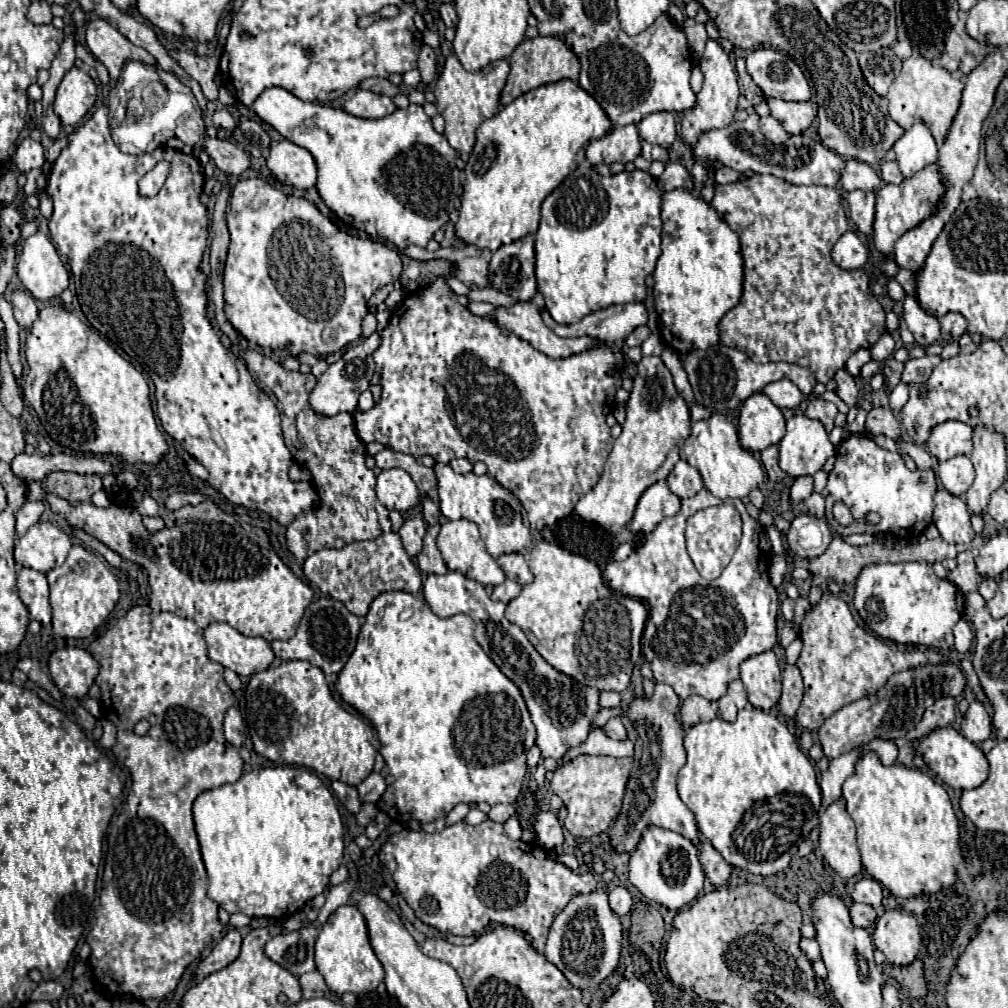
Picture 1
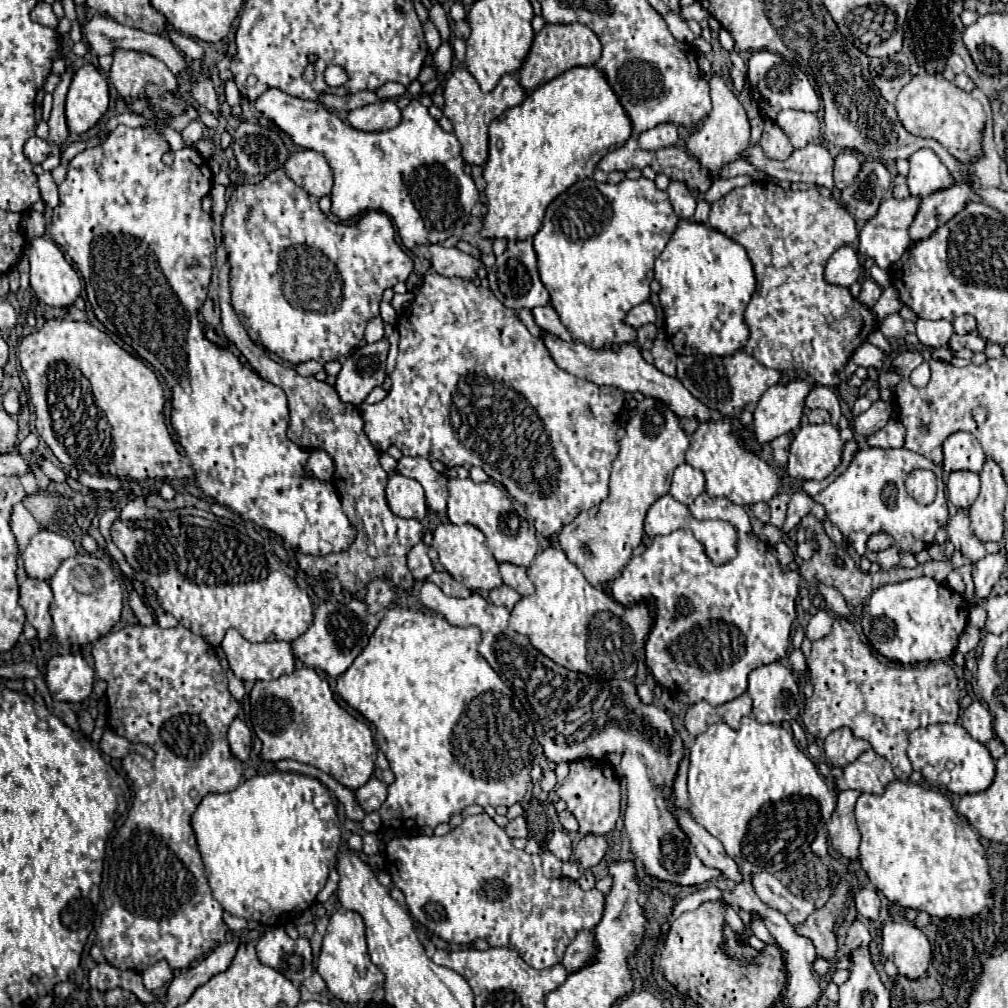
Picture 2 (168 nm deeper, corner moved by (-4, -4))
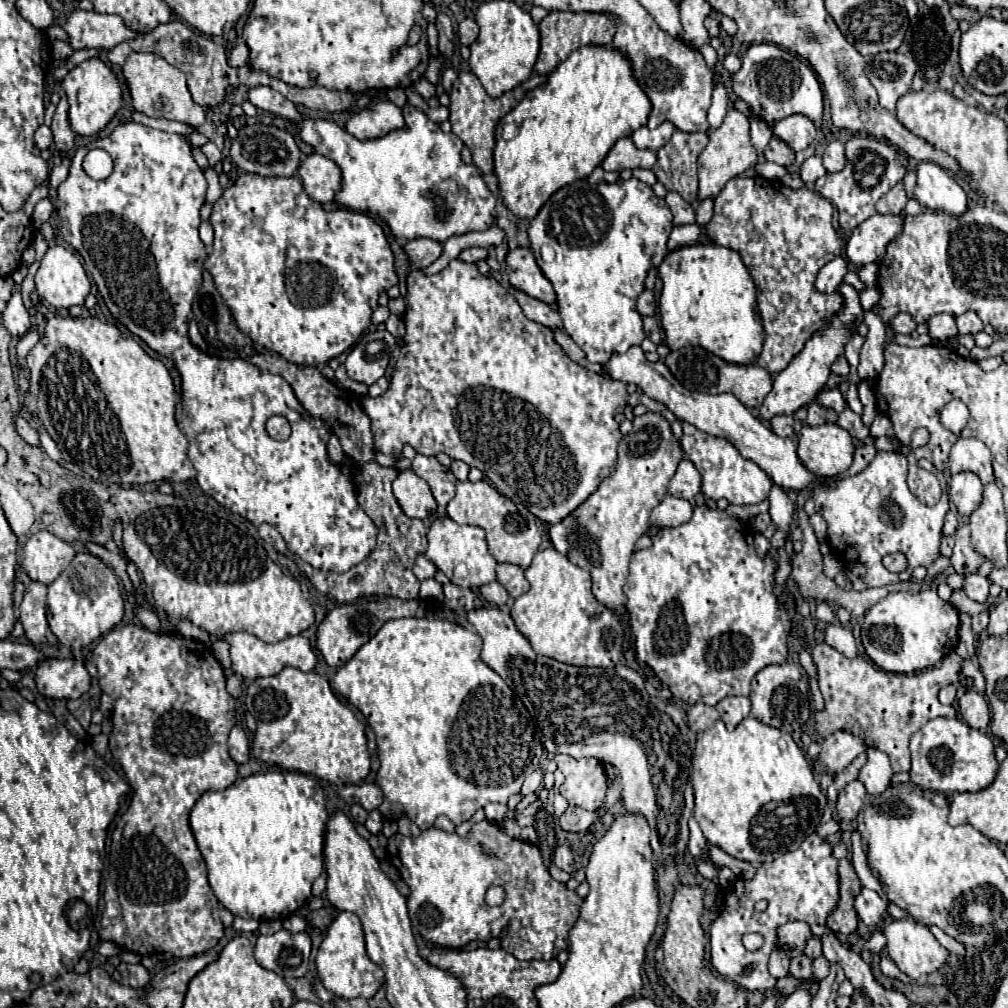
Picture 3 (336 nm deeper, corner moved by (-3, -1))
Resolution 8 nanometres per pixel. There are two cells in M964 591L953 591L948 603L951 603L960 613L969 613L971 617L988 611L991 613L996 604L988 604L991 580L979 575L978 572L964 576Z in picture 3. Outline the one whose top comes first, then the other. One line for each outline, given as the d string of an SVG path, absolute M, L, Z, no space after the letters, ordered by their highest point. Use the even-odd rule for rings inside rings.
M978 572L968 573L964 576L964 593L971 601L977 603L987 602L989 597L989 589L992 584L991 580L979 575Z
M953 591L953 593L951 593L951 597L949 598L948 603L951 603L951 605L953 605L959 613L969 613L971 617L985 611L991 613L996 606L996 604L989 605L987 602L977 603L971 601L969 597L965 595L964 591Z

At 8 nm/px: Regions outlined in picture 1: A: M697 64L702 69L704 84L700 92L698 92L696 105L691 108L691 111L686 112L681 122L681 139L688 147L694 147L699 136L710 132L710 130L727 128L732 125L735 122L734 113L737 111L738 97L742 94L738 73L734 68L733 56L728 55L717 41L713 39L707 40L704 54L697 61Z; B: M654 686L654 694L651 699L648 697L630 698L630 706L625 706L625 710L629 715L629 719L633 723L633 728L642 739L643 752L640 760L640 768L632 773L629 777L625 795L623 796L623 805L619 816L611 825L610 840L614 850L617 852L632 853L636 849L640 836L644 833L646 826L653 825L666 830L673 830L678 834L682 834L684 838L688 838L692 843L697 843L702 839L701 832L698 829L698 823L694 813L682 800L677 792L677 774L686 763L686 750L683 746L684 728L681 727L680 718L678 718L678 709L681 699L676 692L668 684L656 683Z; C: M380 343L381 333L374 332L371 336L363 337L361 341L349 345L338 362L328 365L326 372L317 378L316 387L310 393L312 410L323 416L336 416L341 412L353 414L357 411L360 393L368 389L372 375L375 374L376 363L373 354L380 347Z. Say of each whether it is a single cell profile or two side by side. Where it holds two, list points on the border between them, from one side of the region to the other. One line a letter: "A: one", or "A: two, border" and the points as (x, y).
A: one
B: one
C: one

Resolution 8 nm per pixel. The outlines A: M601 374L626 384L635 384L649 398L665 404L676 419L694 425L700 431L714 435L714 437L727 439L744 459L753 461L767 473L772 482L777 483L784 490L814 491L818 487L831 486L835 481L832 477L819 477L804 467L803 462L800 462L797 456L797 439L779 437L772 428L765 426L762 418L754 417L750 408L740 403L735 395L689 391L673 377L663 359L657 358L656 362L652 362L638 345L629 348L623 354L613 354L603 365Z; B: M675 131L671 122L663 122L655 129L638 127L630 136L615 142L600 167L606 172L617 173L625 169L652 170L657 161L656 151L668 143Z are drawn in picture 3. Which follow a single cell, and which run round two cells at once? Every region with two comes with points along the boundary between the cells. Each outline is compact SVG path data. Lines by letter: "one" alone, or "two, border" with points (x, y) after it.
A: one
B: two, border (630, 136), (630, 139), (638, 148), (648, 148), (655, 152)

